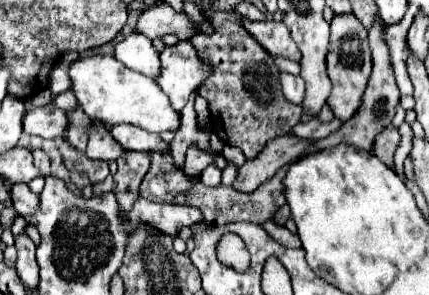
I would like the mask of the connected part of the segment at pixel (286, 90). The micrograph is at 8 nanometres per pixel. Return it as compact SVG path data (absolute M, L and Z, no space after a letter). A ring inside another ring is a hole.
M283 74L281 76L281 84L283 84L283 94L287 96L287 100L291 100L293 104L303 104L303 98L305 98L305 82L303 82L301 76Z

